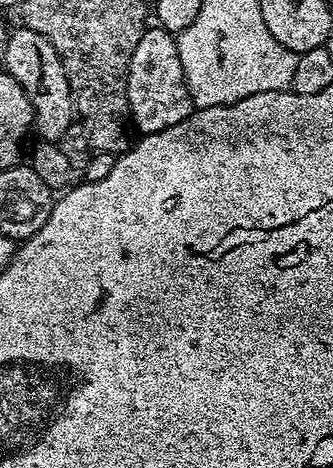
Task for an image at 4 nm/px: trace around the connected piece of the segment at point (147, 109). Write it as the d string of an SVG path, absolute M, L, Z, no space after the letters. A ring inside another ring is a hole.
M149 27L141 35L141 43L137 43L133 59L129 59L127 102L134 128L143 135L165 131L193 112L185 71L181 67L181 55L177 51L175 37L166 29Z

